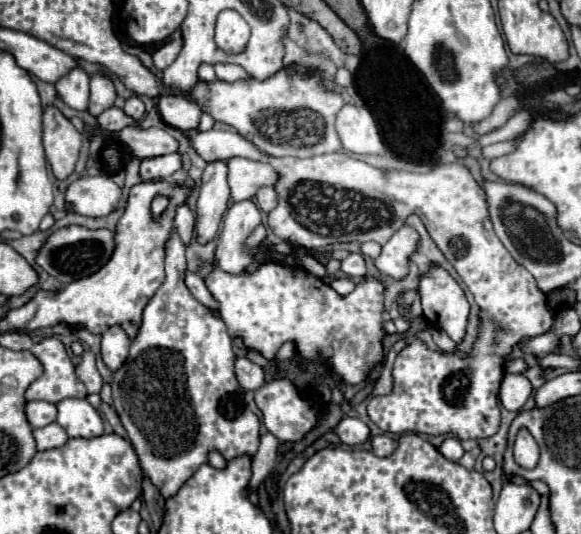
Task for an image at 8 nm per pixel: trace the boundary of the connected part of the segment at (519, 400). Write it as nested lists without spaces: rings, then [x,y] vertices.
[[[505,374],[501,382],[501,404],[507,410],[521,410],[531,396],[531,382],[523,374]]]

